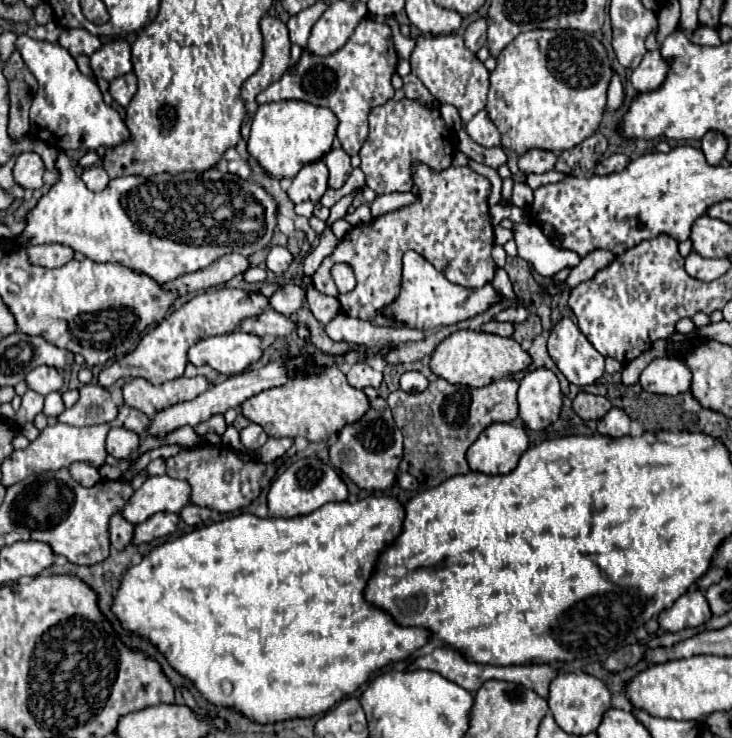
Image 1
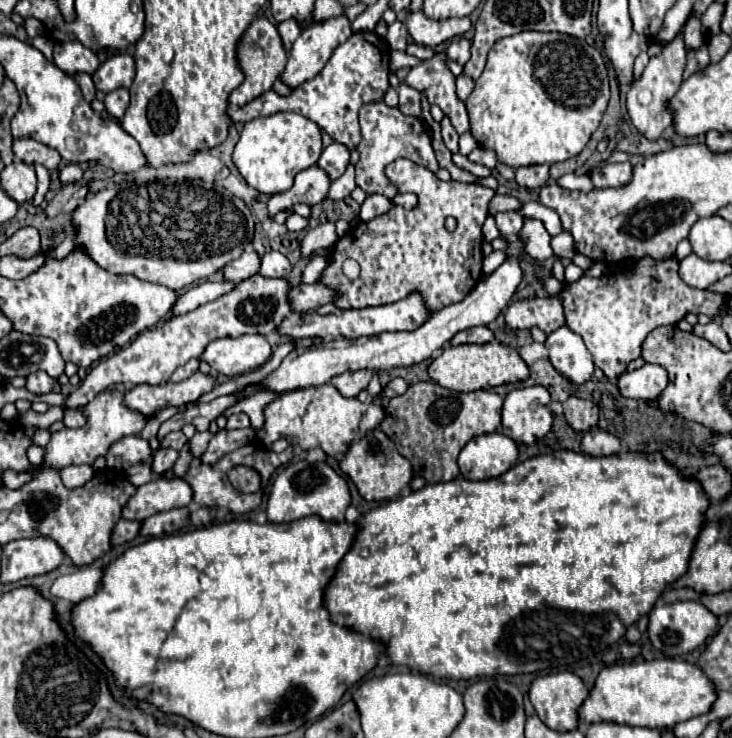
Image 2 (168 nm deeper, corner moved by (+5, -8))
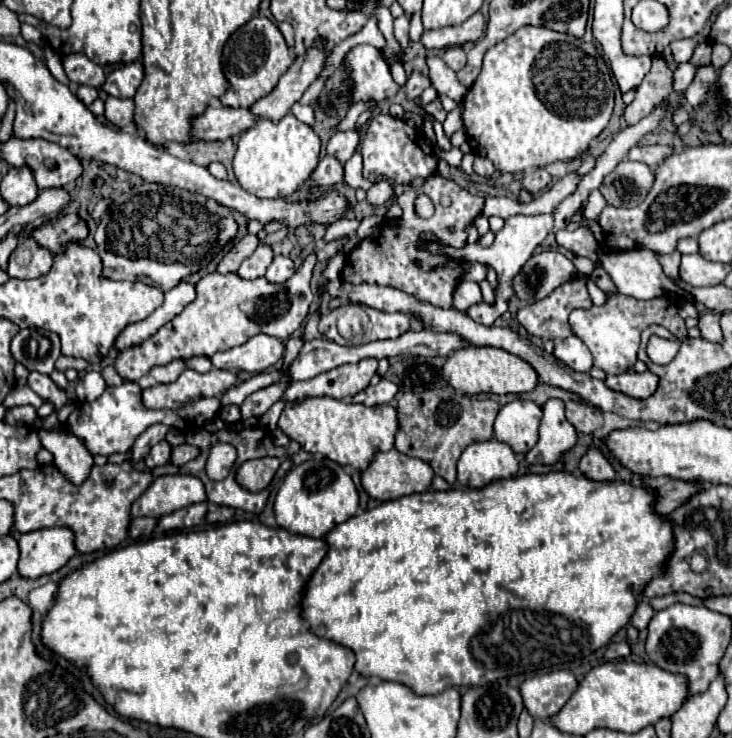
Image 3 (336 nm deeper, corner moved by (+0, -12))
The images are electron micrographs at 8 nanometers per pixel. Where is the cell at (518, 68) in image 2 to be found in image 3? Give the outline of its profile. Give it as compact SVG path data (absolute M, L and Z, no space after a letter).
M522 26L486 52L482 72L462 98L462 120L474 154L488 158L494 168L504 174L516 174L530 168L544 168L556 160L572 160L580 156L608 126L612 106L614 86L610 70L594 42L584 42L544 26Z

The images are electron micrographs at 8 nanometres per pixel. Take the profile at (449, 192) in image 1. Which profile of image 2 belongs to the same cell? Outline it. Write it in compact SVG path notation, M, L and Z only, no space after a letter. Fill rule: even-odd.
M403 158L387 166L387 178L399 188L399 192L417 194L417 206L413 210L395 206L391 212L377 216L375 220L359 222L337 240L329 264L319 278L321 284L339 294L333 304L339 310L357 310L391 304L405 298L409 292L418 291L432 314L465 300L483 274L481 228L489 214L487 204L495 192L481 184L463 184L455 180L441 182L431 170ZM449 216L457 220L453 232L445 228L445 218ZM347 258L357 260L361 266L357 280L349 280L341 272Z

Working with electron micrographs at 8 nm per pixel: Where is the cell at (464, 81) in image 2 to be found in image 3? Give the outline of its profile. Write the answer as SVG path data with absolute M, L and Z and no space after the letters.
M458 104L456 110L448 112L448 116L446 116L446 120L444 120L442 126L444 126L444 134L446 134L446 136L452 136L454 132L458 132L458 130L462 128L462 120L460 120L460 104Z

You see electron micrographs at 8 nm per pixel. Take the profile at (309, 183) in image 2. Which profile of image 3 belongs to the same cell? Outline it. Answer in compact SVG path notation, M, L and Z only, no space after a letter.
M326 154L318 162L312 174L312 180L322 188L332 188L334 184L342 182L342 178L344 178L344 164L336 156L330 156L330 154Z

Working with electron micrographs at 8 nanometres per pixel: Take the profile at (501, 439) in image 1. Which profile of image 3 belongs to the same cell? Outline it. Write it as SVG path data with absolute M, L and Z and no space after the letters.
M498 440L470 444L458 460L458 484L464 488L484 488L486 484L502 478L512 478L518 472L518 460L512 448Z

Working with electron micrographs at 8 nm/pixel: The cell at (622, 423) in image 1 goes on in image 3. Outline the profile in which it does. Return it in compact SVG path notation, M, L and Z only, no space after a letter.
M590 448L584 458L580 460L580 470L586 478L590 480L596 480L596 482L612 482L616 478L616 472L612 468L612 464L608 462L608 458L596 450L596 448Z

